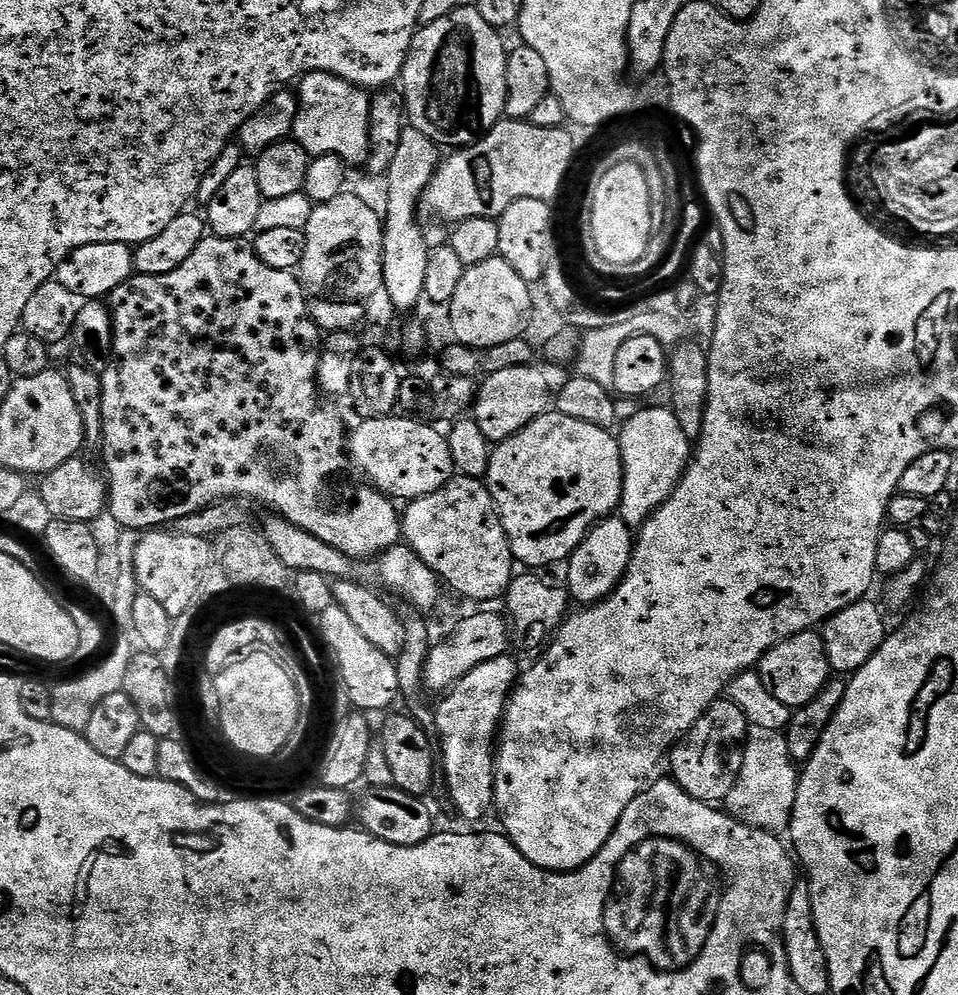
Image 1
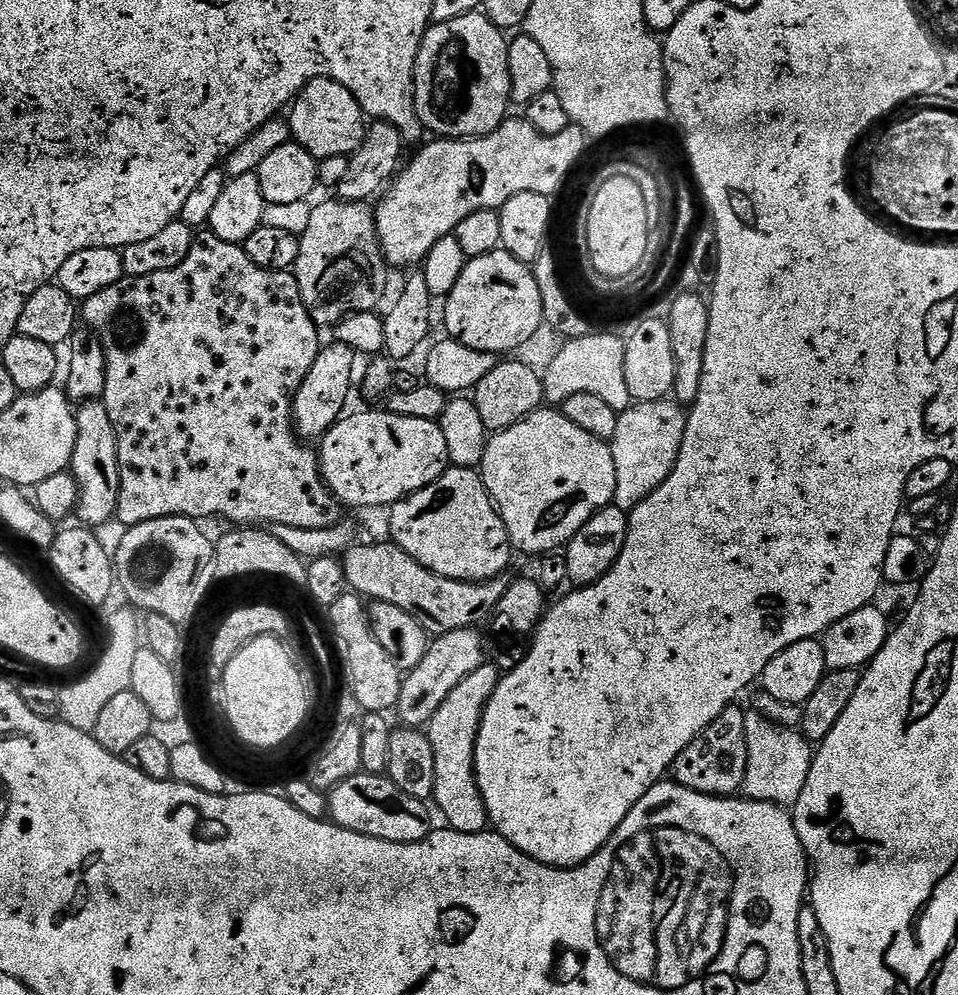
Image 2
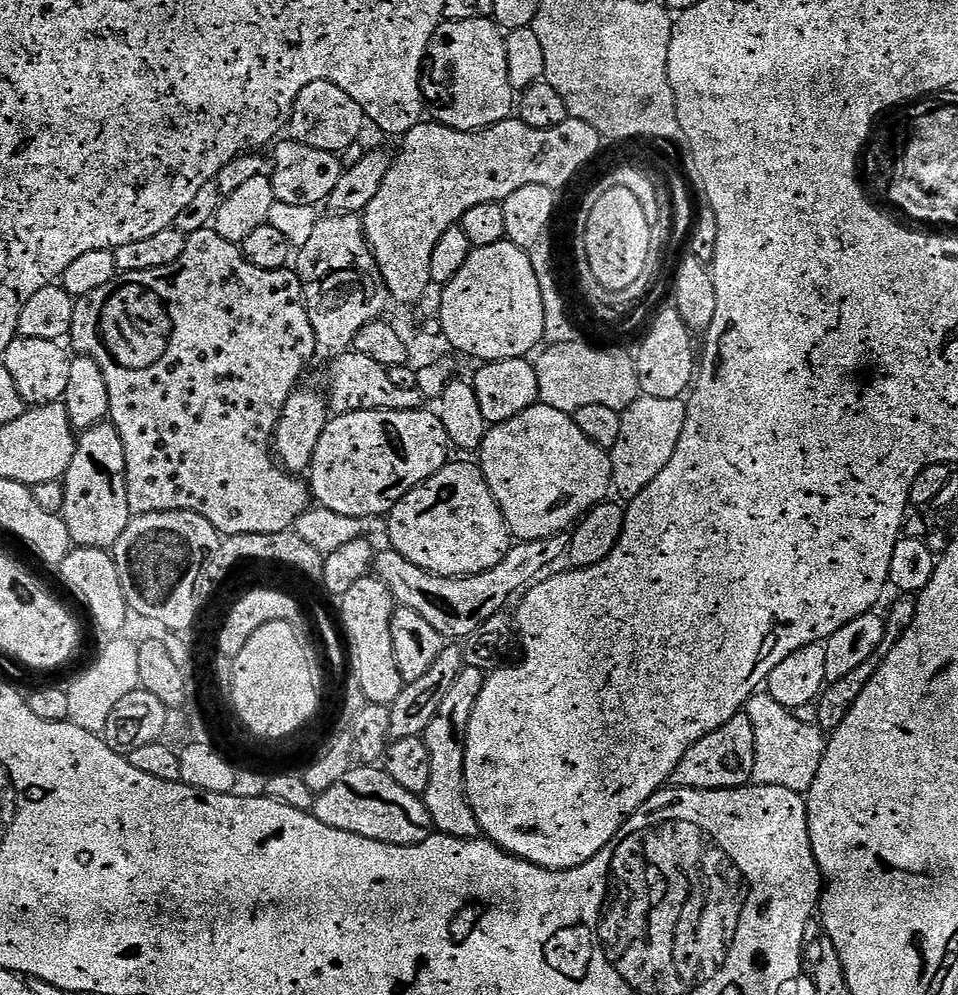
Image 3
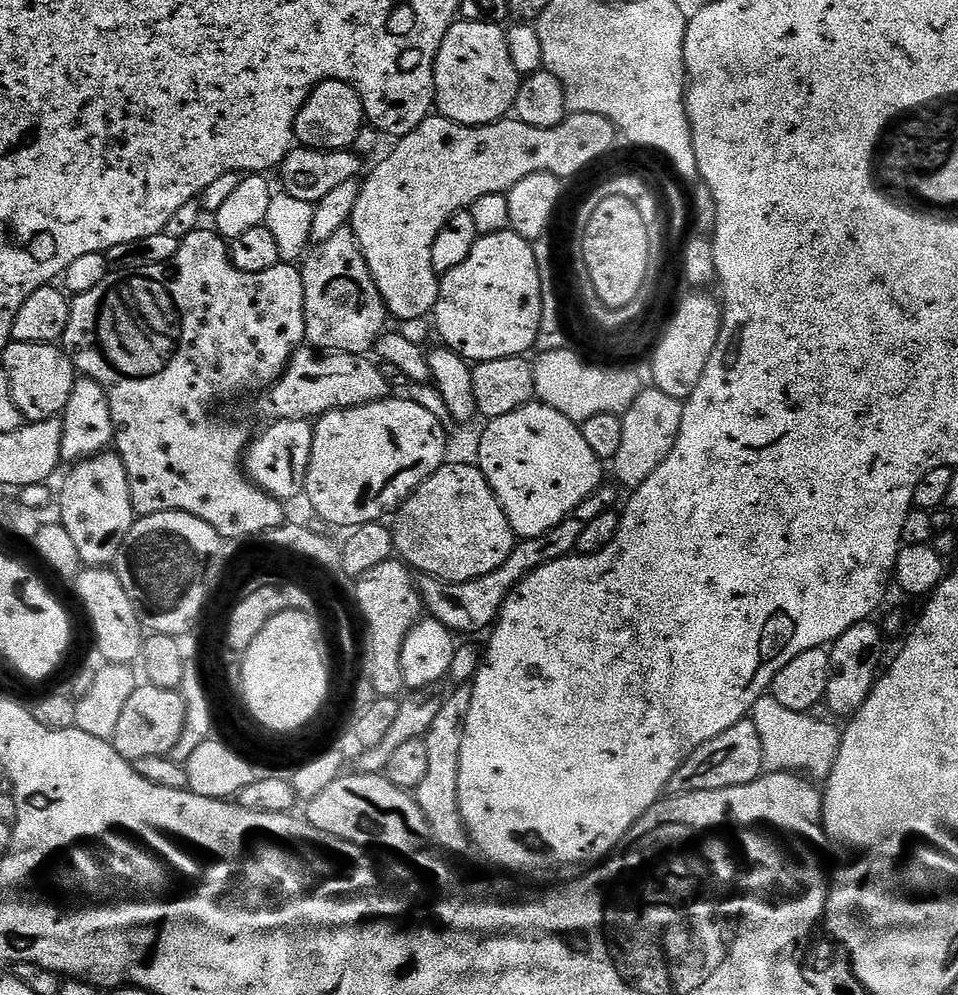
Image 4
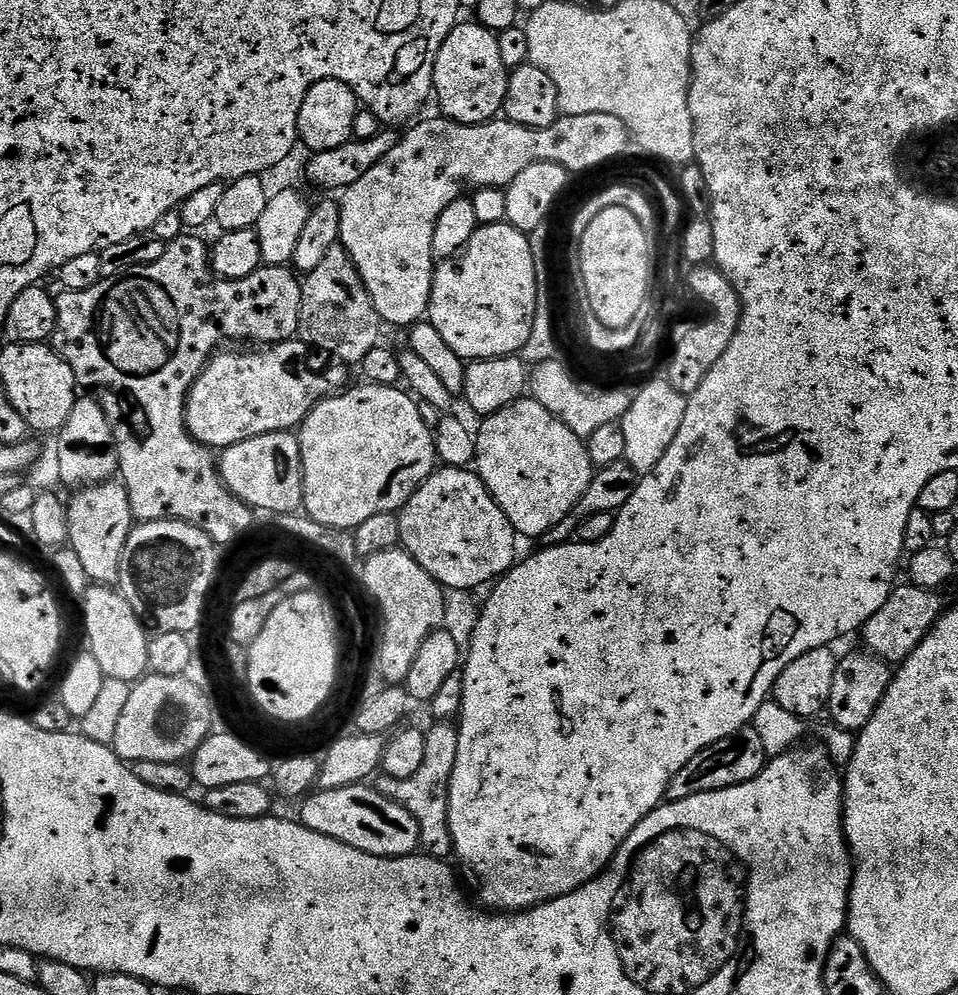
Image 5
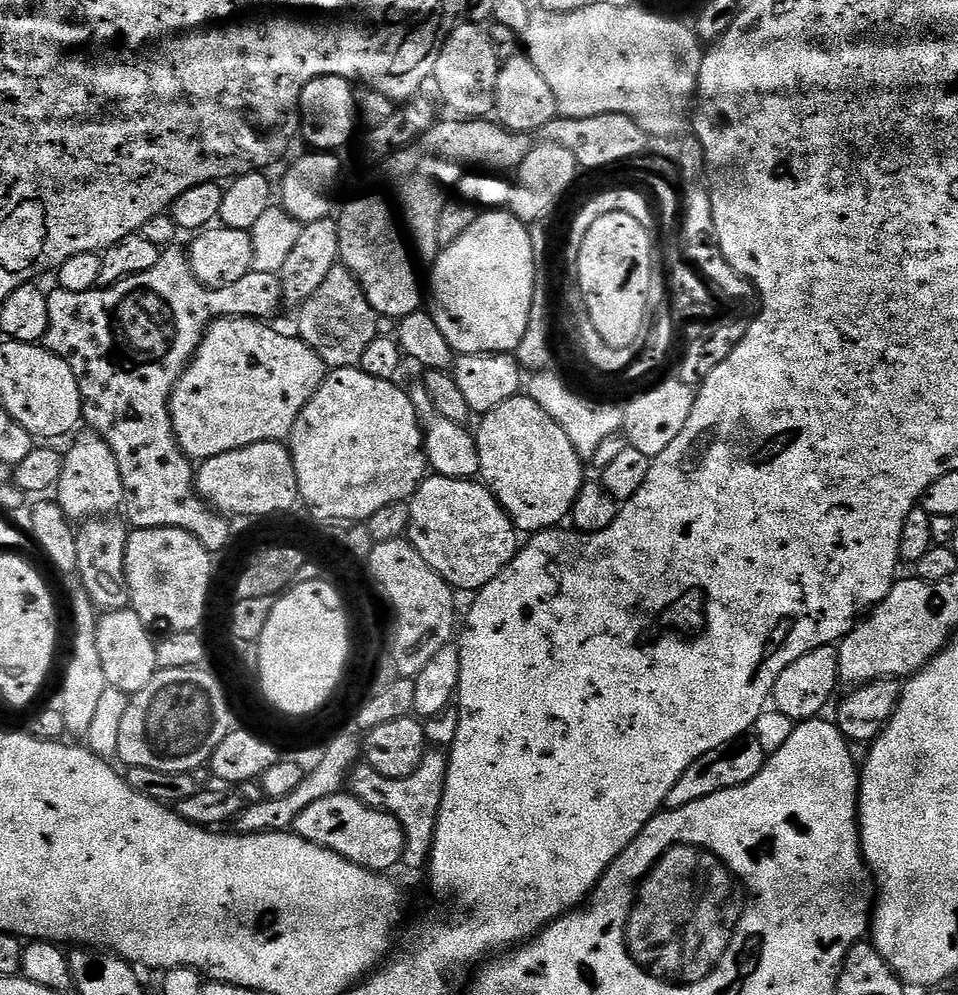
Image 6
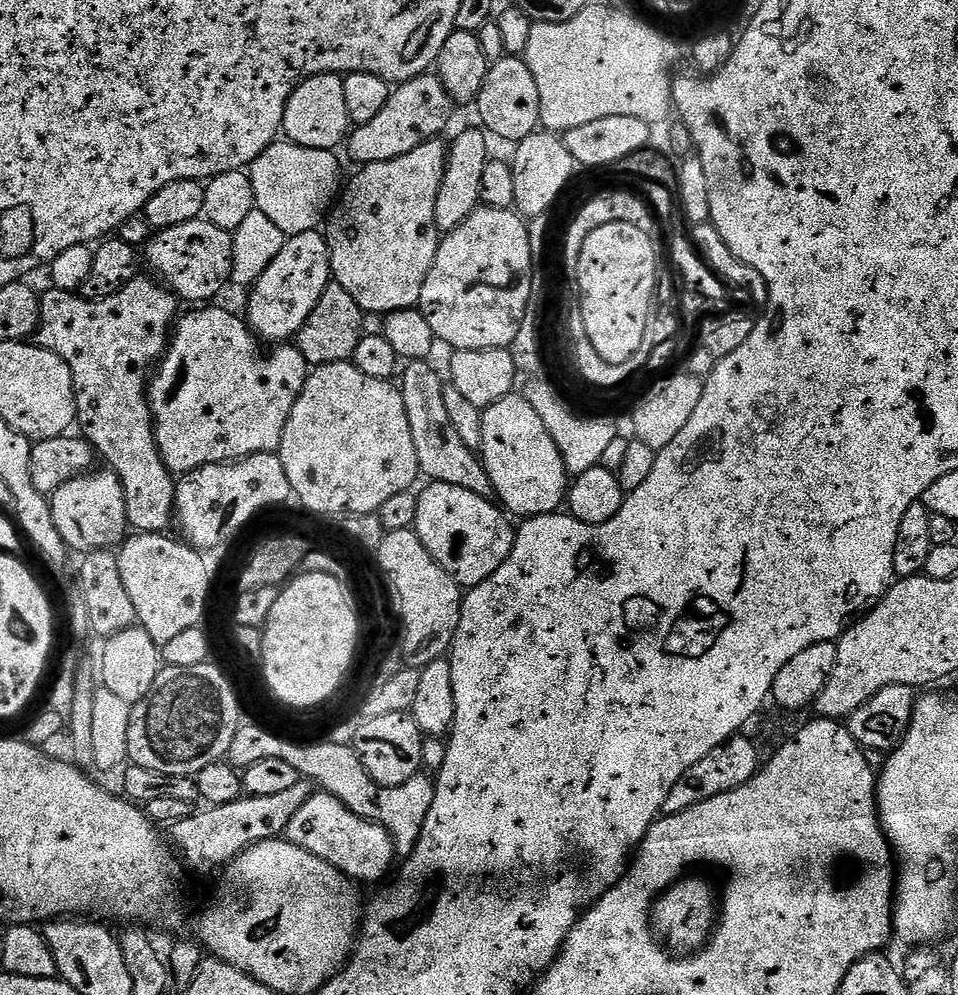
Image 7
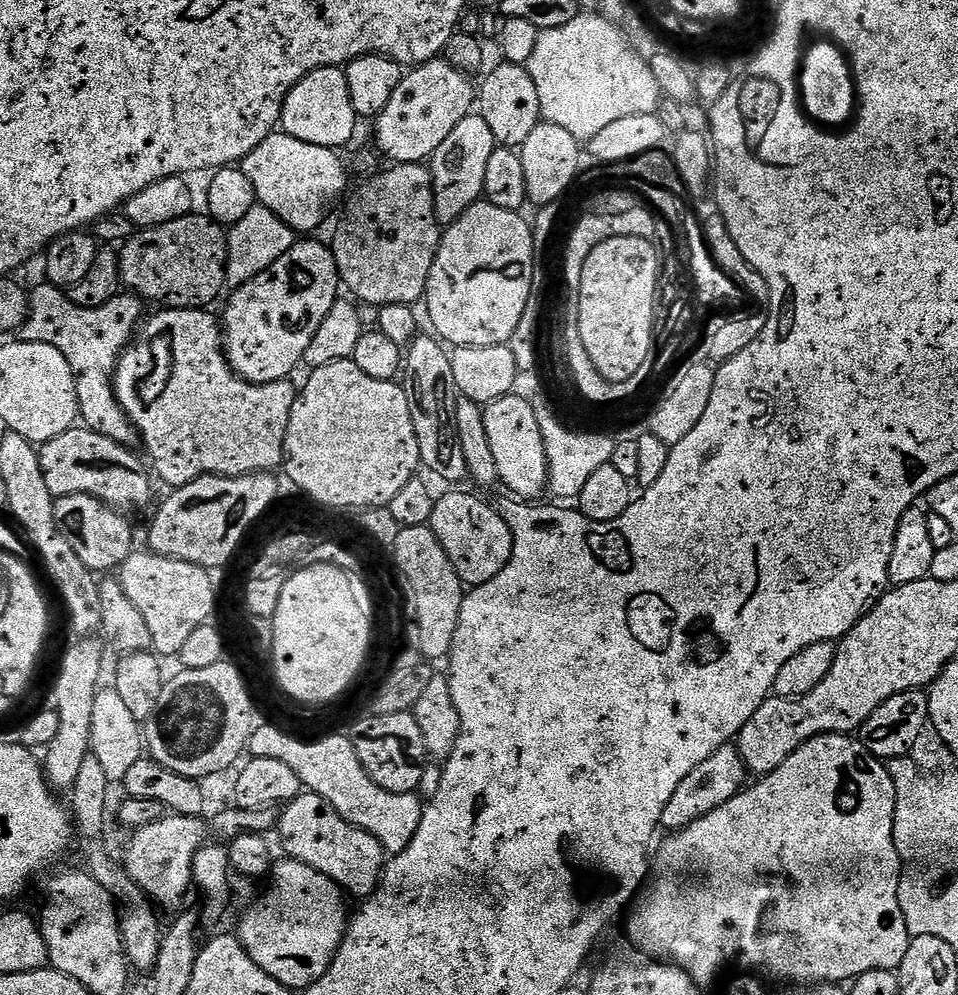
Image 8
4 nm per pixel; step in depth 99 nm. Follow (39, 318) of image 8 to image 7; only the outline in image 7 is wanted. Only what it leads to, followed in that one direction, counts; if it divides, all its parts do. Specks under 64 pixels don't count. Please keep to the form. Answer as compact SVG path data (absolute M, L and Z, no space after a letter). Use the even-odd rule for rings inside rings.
M143 278L131 280L126 286L122 286L122 290L118 290L101 300L85 300L83 295L75 292L63 292L57 288L52 288L48 290L48 293L43 293L40 296L40 324L36 327L34 337L35 343L39 344L41 348L58 354L62 358L62 362L66 362L66 366L70 366L72 385L76 391L76 424L78 428L81 428L79 431L82 433L83 439L87 440L99 455L100 452L104 455L104 460L108 463L105 465L110 466L111 471L115 472L117 478L122 482L124 497L126 498L128 526L136 534L142 532L164 532L167 529L167 524L171 525L173 523L174 509L176 507L177 481L174 479L173 473L169 472L167 466L164 465L164 459L158 450L156 425L152 422L152 406L148 391L150 388L150 373L153 371L157 361L163 357L170 343L170 333L178 320L178 311L176 312L178 300L163 283L157 282L155 279L152 280L143 280Z

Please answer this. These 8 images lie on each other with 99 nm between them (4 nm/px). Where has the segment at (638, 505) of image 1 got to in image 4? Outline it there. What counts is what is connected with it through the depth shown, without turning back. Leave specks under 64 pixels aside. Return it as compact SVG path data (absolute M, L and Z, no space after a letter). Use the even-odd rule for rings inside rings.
M654 386L645 388L638 398L634 398L622 416L622 447L610 462L610 472L616 475L617 485L625 484L628 490L635 490L662 466L662 462L666 462L666 458L670 458L678 430L682 430L683 413L681 401L670 398L670 394L662 394L662 390Z

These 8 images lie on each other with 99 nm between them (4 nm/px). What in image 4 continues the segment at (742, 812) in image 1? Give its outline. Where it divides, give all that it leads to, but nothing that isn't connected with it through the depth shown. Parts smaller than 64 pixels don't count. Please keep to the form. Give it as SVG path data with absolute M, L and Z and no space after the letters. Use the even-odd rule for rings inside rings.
M765 694L754 704L750 718L762 738L763 764L768 772L795 772L818 782L828 778L843 736L834 722L819 722L809 713L789 710L771 694Z

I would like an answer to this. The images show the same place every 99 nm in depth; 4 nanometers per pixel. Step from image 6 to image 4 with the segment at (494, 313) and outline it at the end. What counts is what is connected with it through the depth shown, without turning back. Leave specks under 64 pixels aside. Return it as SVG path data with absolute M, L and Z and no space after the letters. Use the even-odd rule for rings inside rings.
M514 231L499 232L477 239L474 250L466 262L439 277L438 302L434 309L436 328L440 331L443 347L458 353L469 362L527 357L536 347L538 330L542 322L542 278L538 274L536 249Z

